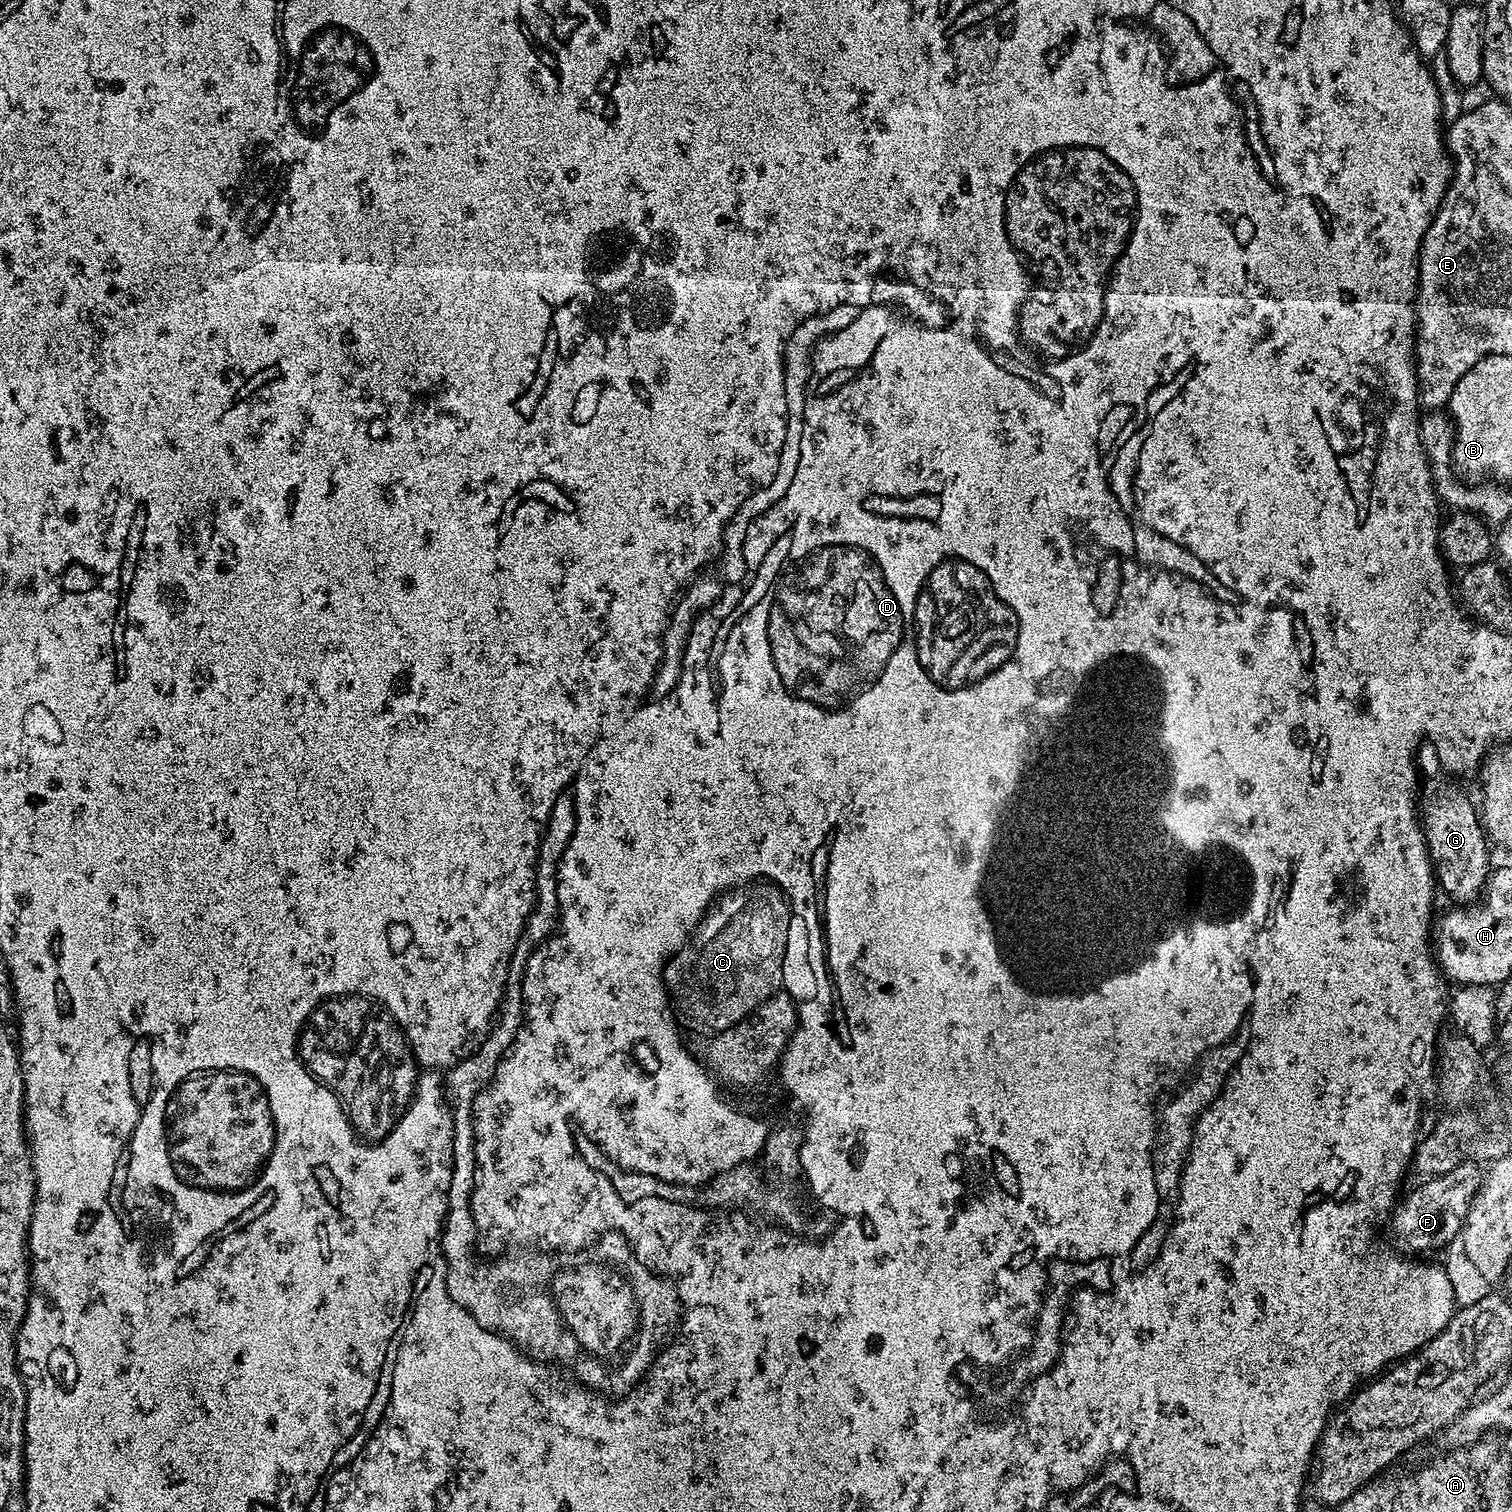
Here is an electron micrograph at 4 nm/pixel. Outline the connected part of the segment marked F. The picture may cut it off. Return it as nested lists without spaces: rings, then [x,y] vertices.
[[[1465,1162],[1454,1167],[1449,1173],[1420,1182],[1390,1213],[1392,1236],[1400,1247],[1397,1249],[1404,1254],[1424,1254],[1420,1252],[1432,1252],[1435,1248],[1446,1247],[1452,1239],[1455,1241],[1463,1230],[1468,1208],[1480,1188],[1481,1181],[1482,1168]]]

